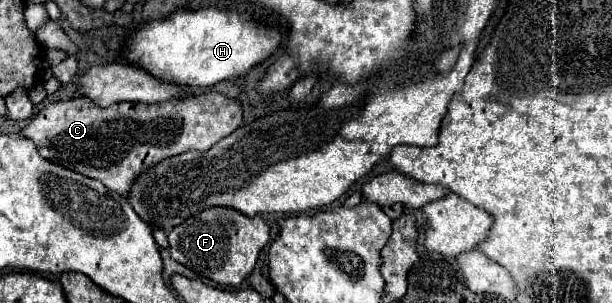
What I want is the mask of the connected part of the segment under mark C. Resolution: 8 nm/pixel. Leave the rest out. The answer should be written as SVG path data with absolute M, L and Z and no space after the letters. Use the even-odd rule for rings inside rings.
M201 92L185 98L173 98L155 104L119 102L99 108L85 96L49 102L19 132L35 142L39 154L73 172L103 182L109 190L127 196L135 174L151 168L167 156L187 150L207 150L221 138L229 136L243 122L243 108L219 94Z

